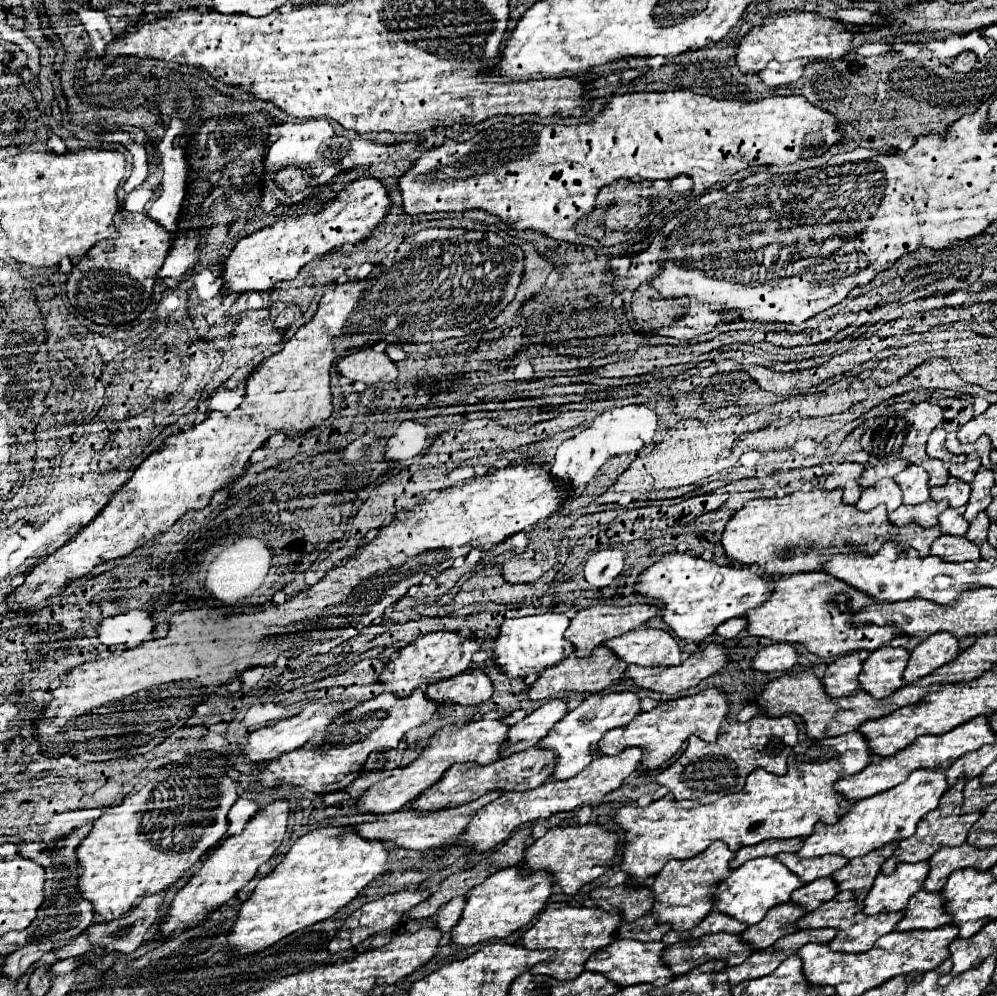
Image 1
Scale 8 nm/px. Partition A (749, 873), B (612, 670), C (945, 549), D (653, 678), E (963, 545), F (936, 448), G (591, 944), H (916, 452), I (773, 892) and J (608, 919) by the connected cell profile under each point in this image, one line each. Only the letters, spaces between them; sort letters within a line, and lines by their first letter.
A I
B
C E
D
F
G J
H

